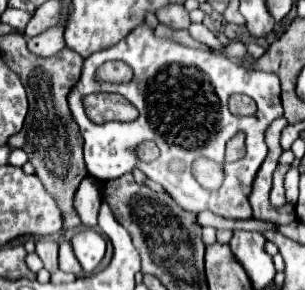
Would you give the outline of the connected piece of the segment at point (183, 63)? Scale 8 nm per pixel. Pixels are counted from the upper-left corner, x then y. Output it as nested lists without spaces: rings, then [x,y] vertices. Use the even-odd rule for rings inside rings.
[[[140,25],[112,49],[94,53],[92,57],[84,59],[82,77],[68,95],[68,107],[84,137],[84,161],[92,177],[100,181],[116,179],[124,173],[140,169],[148,179],[160,183],[172,195],[172,199],[190,213],[212,211],[226,219],[252,219],[248,195],[252,191],[252,181],[268,153],[264,133],[274,119],[282,117],[280,81],[276,75],[246,71],[244,67],[230,63],[230,59],[222,53],[212,55],[174,41],[156,39],[152,29]],[[114,59],[124,61],[132,67],[134,79],[130,83],[110,85],[96,81],[96,69],[102,63]],[[98,91],[124,95],[140,111],[138,119],[132,123],[92,123],[84,113],[82,97]],[[234,93],[252,97],[258,107],[256,113],[248,117],[232,115],[228,109],[228,97]],[[240,131],[246,135],[246,155],[234,163],[226,163],[226,143]],[[144,141],[154,141],[160,149],[160,157],[152,163],[142,163],[136,157],[136,149]],[[198,157],[220,163],[224,171],[224,183],[220,189],[206,191],[196,183],[192,175],[192,163]]]

